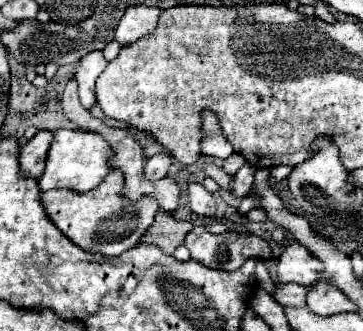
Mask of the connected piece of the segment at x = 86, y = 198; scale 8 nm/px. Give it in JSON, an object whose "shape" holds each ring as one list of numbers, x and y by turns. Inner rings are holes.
{"shape":[[111,170,103,178,103,184,99,184,91,192,77,194,67,190,49,190,41,192,39,200,43,200,43,208,49,220,53,220,57,228,63,230,63,234,73,244,77,244,85,252,113,258,139,242,145,230,153,224,155,212,159,210,157,202,151,198,141,198,137,204,129,204,121,196,121,186,123,186,123,174,119,170]]}

